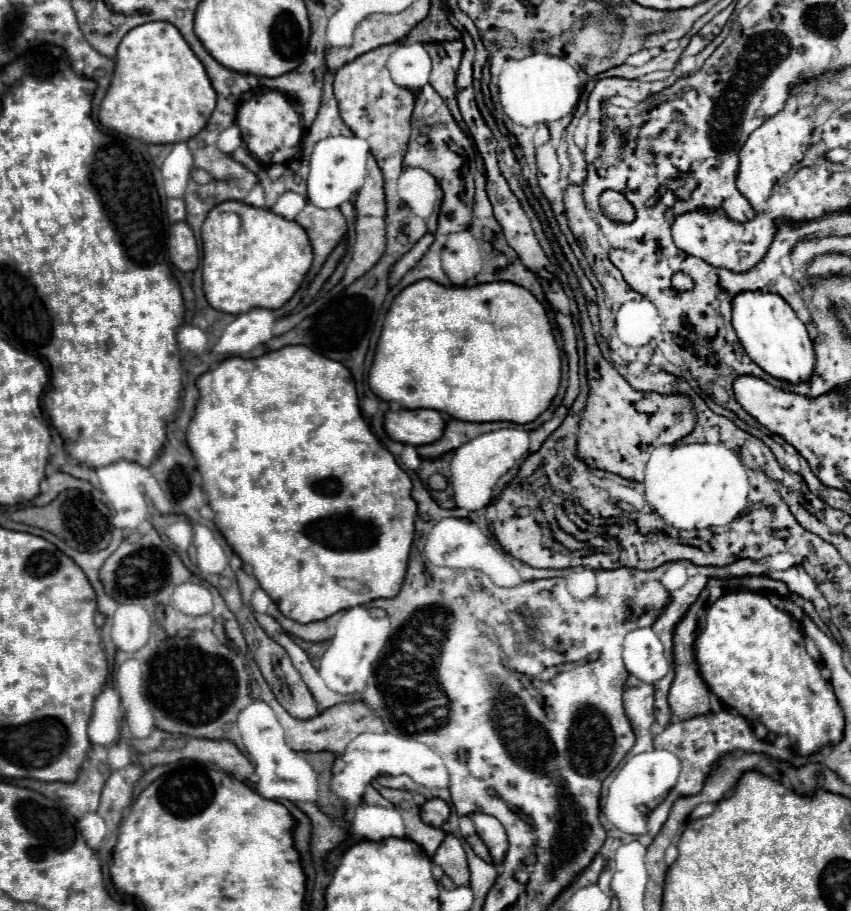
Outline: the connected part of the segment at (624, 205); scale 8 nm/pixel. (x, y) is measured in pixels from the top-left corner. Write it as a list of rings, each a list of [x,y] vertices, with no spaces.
[[[606,190],[600,196],[600,208],[602,208],[604,216],[608,216],[612,222],[626,224],[626,218],[628,218],[628,200],[626,200],[624,194],[614,192],[614,190]]]

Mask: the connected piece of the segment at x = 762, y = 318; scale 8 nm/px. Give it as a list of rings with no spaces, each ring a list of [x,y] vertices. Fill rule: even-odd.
[[[742,292],[732,300],[732,326],[746,354],[770,376],[792,384],[812,378],[816,366],[812,340],[806,326],[780,296],[770,292]]]

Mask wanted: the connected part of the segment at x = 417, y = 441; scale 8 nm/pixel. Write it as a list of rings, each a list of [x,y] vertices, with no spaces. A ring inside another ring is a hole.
[[[388,410],[384,418],[386,432],[392,440],[422,446],[438,440],[444,430],[444,418],[438,410]]]

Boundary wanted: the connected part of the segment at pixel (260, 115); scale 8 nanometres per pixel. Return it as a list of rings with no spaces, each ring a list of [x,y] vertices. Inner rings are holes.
[[[262,90],[250,96],[238,110],[238,128],[242,132],[242,140],[248,150],[260,158],[264,164],[286,164],[300,152],[300,136],[302,136],[302,118],[290,98],[278,90]]]

